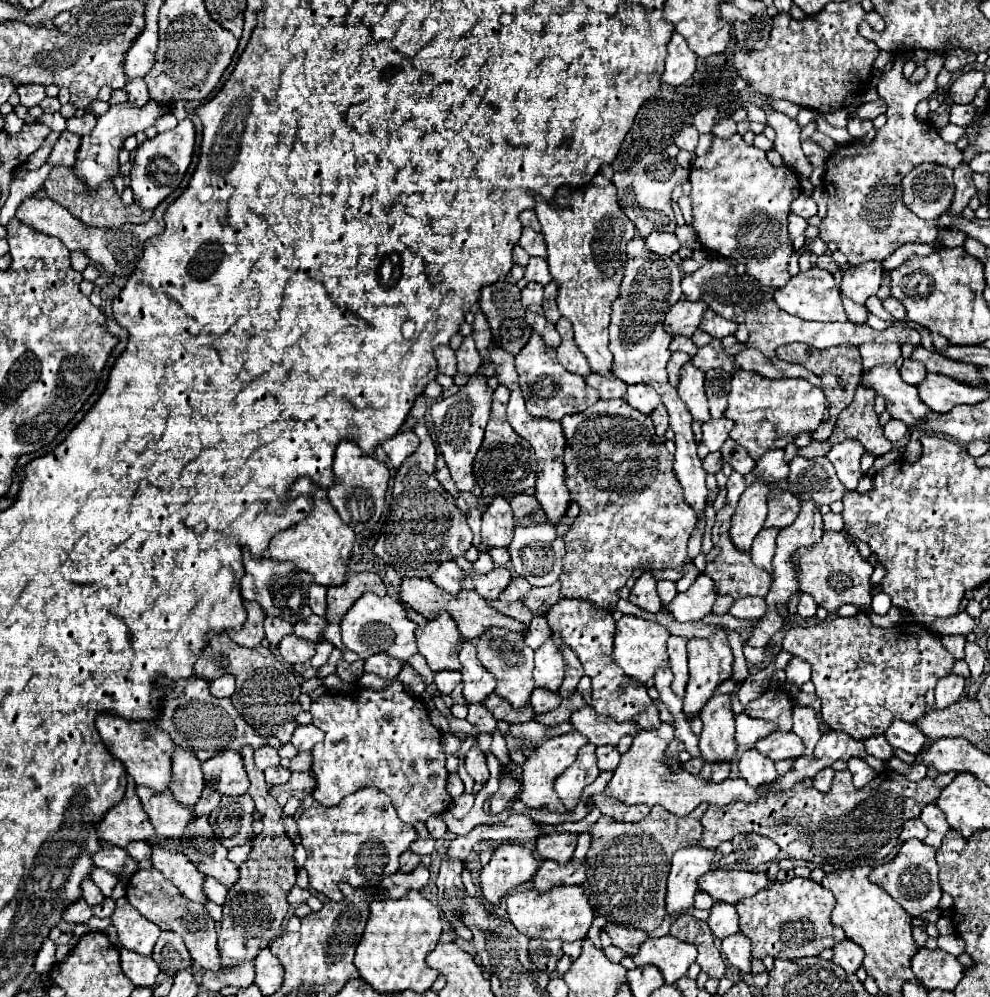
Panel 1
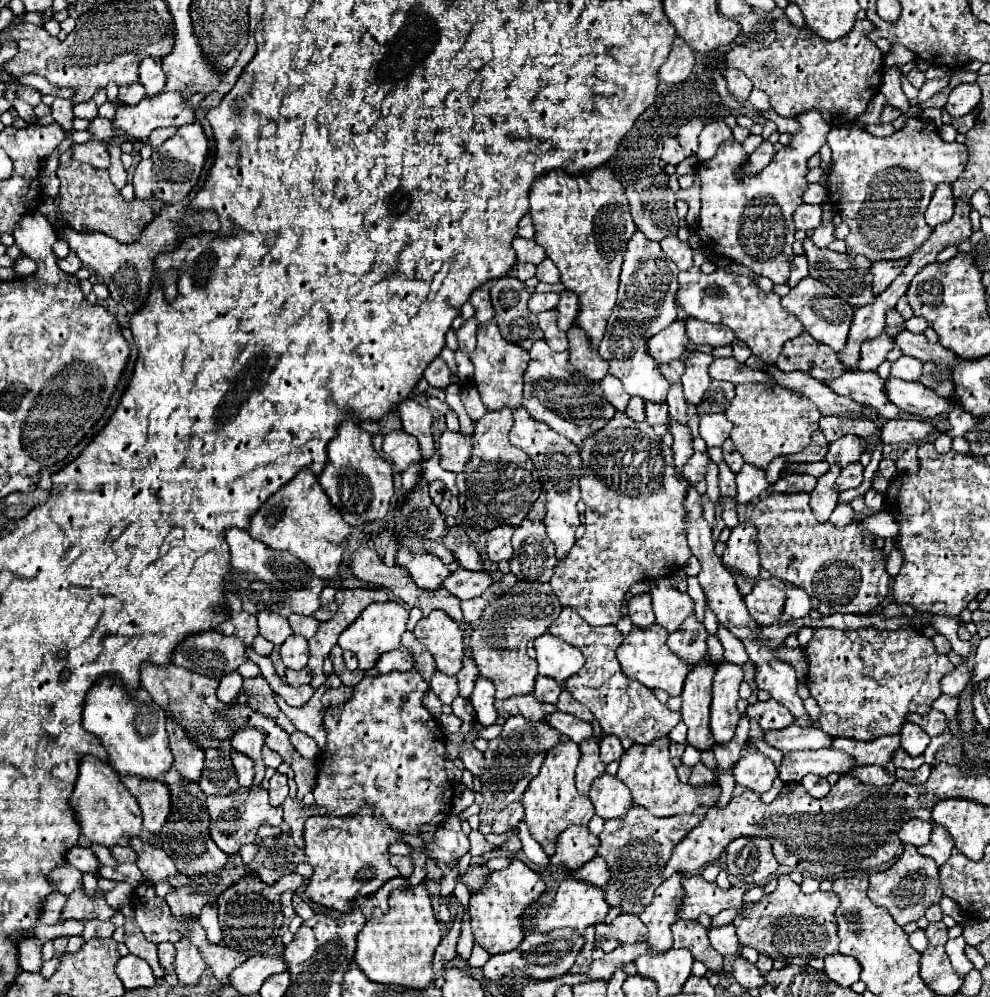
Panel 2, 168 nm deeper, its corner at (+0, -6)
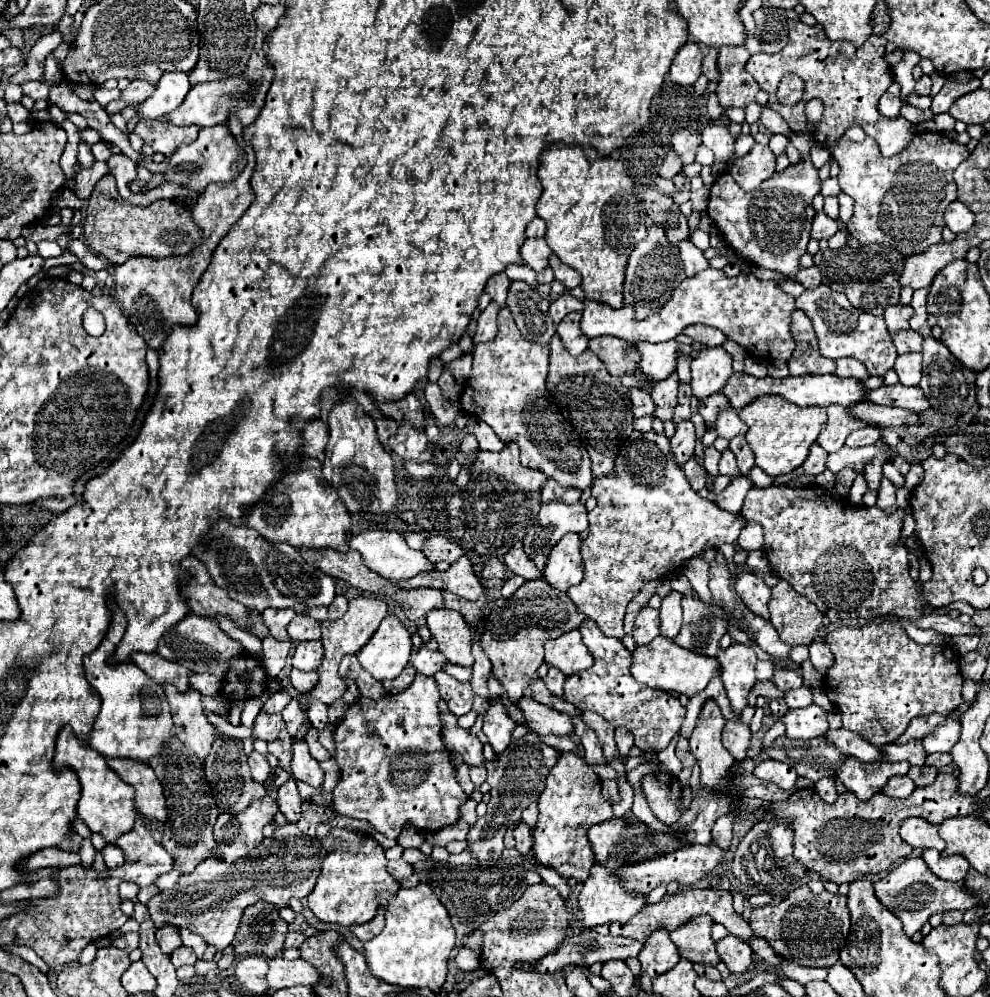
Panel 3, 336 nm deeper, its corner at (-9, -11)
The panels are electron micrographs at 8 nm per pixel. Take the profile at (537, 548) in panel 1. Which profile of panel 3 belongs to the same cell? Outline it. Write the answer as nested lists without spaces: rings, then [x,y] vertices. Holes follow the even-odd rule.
[[[564,502],[542,504],[536,522],[522,540],[524,552],[538,566],[540,574],[544,574],[546,558],[550,556],[550,550],[556,546],[556,542],[566,532],[584,532],[586,528],[588,518],[586,518],[586,506],[582,502],[576,502],[572,506]]]

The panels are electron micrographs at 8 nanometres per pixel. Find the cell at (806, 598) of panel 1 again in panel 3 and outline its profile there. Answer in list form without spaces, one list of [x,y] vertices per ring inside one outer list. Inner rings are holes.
[[[824,640],[810,644],[810,660],[812,660],[814,668],[818,668],[818,672],[824,676],[828,666],[832,664],[832,654],[830,654],[830,648],[826,646]]]

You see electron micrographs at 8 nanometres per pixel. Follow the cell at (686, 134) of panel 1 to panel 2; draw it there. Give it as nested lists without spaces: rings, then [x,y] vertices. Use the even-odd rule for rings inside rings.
[[[669,137],[669,139],[665,139],[665,143],[663,143],[663,153],[661,153],[661,159],[663,159],[665,163],[669,163],[669,165],[677,165],[677,163],[681,163],[681,161],[685,159],[685,155],[681,153],[681,145],[677,145],[675,137]]]

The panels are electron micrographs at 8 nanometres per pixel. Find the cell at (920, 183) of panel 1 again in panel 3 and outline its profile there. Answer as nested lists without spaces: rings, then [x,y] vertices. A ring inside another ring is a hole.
[[[954,202],[946,208],[946,214],[944,214],[944,220],[946,220],[946,226],[952,230],[952,232],[966,232],[972,228],[974,224],[974,214],[962,204],[962,202]]]

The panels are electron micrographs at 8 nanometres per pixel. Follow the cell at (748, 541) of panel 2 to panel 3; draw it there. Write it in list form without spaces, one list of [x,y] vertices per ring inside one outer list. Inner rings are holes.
[[[752,570],[736,572],[736,594],[742,598],[742,602],[754,612],[764,618],[768,618],[768,600],[770,600],[770,588],[764,584],[760,576],[756,576]]]

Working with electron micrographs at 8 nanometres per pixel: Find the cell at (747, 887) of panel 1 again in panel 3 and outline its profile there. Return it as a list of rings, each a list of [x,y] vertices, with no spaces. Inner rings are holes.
[[[692,888],[692,890],[686,890],[686,892],[678,892],[674,896],[664,896],[658,904],[648,904],[644,906],[638,914],[634,914],[634,918],[630,918],[630,922],[626,924],[618,924],[618,922],[612,922],[610,924],[610,934],[612,936],[628,936],[628,938],[634,938],[634,940],[640,940],[640,942],[646,942],[648,934],[652,930],[656,930],[658,926],[666,928],[666,930],[676,930],[678,926],[686,924],[690,918],[696,918],[696,916],[702,916],[702,914],[710,914],[714,922],[720,922],[728,928],[730,934],[742,938],[744,942],[750,942],[752,938],[752,928],[748,926],[748,922],[734,910],[732,906],[732,894],[730,892],[724,892],[724,890],[712,890],[712,888],[704,888],[704,890],[698,890],[698,888]]]

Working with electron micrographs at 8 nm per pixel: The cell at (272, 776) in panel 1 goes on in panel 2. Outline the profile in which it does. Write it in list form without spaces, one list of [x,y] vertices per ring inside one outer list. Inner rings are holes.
[[[275,773],[275,775],[271,777],[269,783],[271,783],[271,787],[269,787],[269,803],[271,803],[273,807],[283,805],[285,797],[287,797],[287,793],[289,793],[289,787],[287,787],[287,775]]]

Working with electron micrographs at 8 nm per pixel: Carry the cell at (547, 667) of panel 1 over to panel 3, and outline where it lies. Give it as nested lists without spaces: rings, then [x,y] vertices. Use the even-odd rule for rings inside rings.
[[[578,630],[566,632],[558,636],[556,640],[546,642],[546,662],[554,668],[558,668],[564,676],[572,676],[580,670],[586,670],[592,666],[594,658],[590,650],[586,650],[586,644],[582,642],[582,636]]]

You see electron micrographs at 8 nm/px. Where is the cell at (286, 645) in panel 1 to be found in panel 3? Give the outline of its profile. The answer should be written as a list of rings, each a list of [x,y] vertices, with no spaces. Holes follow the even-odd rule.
[[[300,642],[292,656],[292,666],[304,672],[312,672],[322,662],[322,642]]]

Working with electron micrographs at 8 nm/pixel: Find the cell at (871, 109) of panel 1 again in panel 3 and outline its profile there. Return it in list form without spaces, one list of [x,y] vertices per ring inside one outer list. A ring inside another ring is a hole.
[[[904,104],[902,110],[900,110],[900,116],[906,118],[908,122],[912,122],[912,124],[920,124],[920,122],[924,122],[924,120],[932,120],[934,112],[932,112],[932,110],[920,110],[920,108],[916,108],[916,106]]]

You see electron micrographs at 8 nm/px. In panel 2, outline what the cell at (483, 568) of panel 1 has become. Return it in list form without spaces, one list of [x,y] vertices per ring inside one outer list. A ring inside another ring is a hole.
[[[467,541],[459,543],[451,553],[453,553],[455,561],[461,563],[461,567],[473,569],[473,571],[483,571],[483,565],[481,565],[481,559],[477,555],[477,549],[471,543],[467,543]]]

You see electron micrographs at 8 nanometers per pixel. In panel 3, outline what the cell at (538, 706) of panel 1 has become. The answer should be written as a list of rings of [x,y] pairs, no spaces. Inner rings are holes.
[[[550,666],[550,670],[548,670],[548,676],[544,678],[544,684],[546,684],[546,688],[554,694],[554,696],[558,696],[558,698],[562,698],[562,688],[564,688],[564,674],[560,672],[560,670],[556,670],[556,668],[552,668]]]

